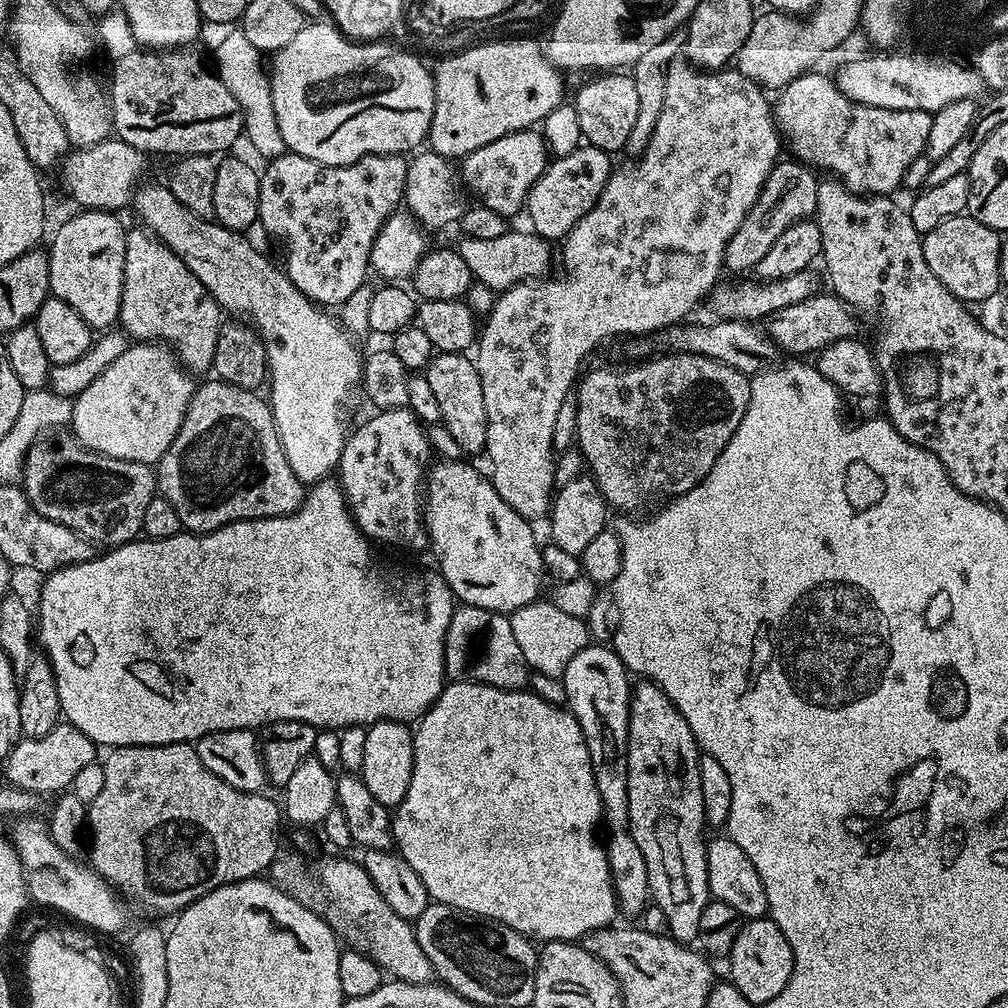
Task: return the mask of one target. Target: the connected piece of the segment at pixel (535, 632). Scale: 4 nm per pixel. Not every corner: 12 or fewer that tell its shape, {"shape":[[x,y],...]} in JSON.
{"shape":[[554,602],[509,615],[529,669],[561,677],[589,647],[586,622]]}

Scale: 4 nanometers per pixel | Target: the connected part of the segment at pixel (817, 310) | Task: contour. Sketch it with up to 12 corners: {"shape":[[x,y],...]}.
{"shape":[[835,294],[772,313],[766,331],[781,353],[804,358],[857,335]]}

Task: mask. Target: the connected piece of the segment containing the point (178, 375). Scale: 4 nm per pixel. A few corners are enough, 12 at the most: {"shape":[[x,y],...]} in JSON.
{"shape":[[133,343],[74,397],[90,452],[155,466],[194,391]]}

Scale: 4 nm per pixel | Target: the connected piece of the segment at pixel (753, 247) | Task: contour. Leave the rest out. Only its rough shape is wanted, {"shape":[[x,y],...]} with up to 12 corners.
{"shape":[[777,163],[724,251],[744,272],[766,258],[782,230],[809,219],[817,173]]}

